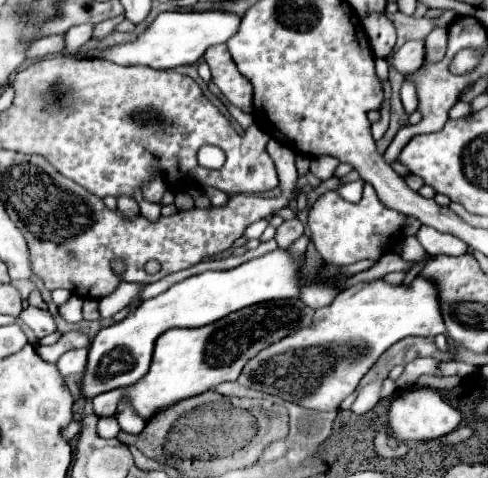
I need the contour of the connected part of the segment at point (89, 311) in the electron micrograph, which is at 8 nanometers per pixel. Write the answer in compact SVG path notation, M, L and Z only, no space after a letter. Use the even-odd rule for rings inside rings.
M93 298L84 299L82 312L85 320L95 321L101 318L98 310L98 301Z

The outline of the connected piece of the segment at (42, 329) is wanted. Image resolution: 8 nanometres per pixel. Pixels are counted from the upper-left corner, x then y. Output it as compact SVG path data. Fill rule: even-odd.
M35 306L23 308L21 314L19 314L19 320L23 320L23 322L35 332L37 338L43 338L43 336L51 334L51 332L55 332L55 328L57 328L57 326L55 326L55 320L53 320L53 316L51 316L51 312L49 312L49 310L39 310L39 308L35 308Z

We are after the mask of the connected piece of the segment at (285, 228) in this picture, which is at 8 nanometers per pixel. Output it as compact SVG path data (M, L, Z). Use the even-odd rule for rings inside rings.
M291 218L291 220L285 220L279 228L277 228L277 234L275 234L275 240L281 248L287 248L293 240L297 240L299 236L303 234L303 224L297 220L297 218Z

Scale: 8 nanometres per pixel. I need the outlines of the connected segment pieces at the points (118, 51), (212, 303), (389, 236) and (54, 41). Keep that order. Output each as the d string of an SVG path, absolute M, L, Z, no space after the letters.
M163 12L159 14L133 42L121 42L103 50L79 50L79 58L103 58L119 66L149 66L169 70L185 64L195 64L213 44L227 42L239 28L239 16L229 12Z
M283 250L269 252L261 258L245 262L233 270L225 272L205 272L193 278L187 278L167 292L143 300L129 316L117 324L103 328L89 346L89 360L81 382L83 398L91 400L101 392L109 392L121 386L135 384L151 364L153 344L159 334L169 328L197 328L211 324L235 310L241 310L251 304L277 300L277 298L297 298L303 282L299 280L299 262Z
M365 184L363 198L357 204L341 200L337 192L327 192L319 196L309 210L309 228L317 252L327 263L339 266L383 256L391 250L391 244L399 240L405 224L407 216L381 204L371 184Z
M53 34L53 36L43 36L39 40L33 40L33 44L29 44L25 58L27 60L35 60L35 58L43 58L43 56L51 56L51 54L59 54L65 50L65 34Z

